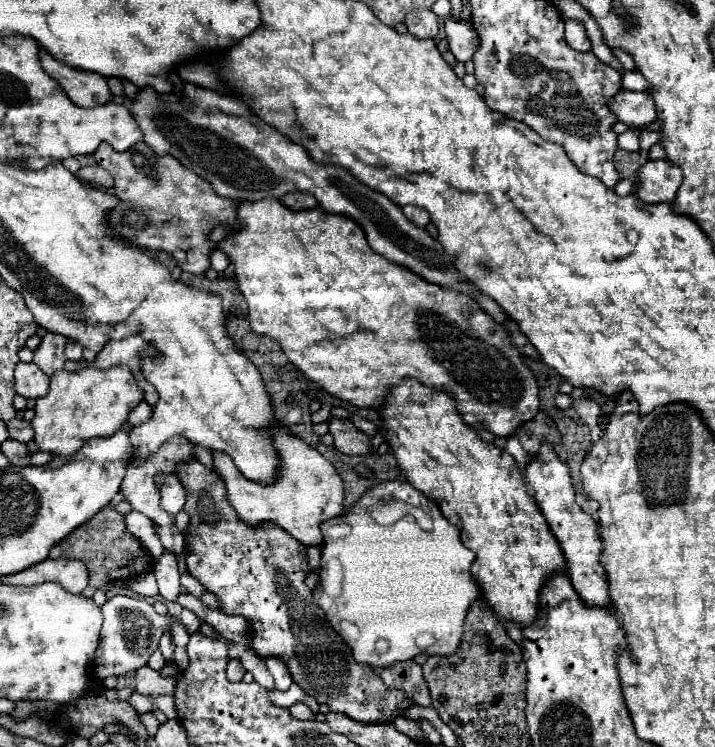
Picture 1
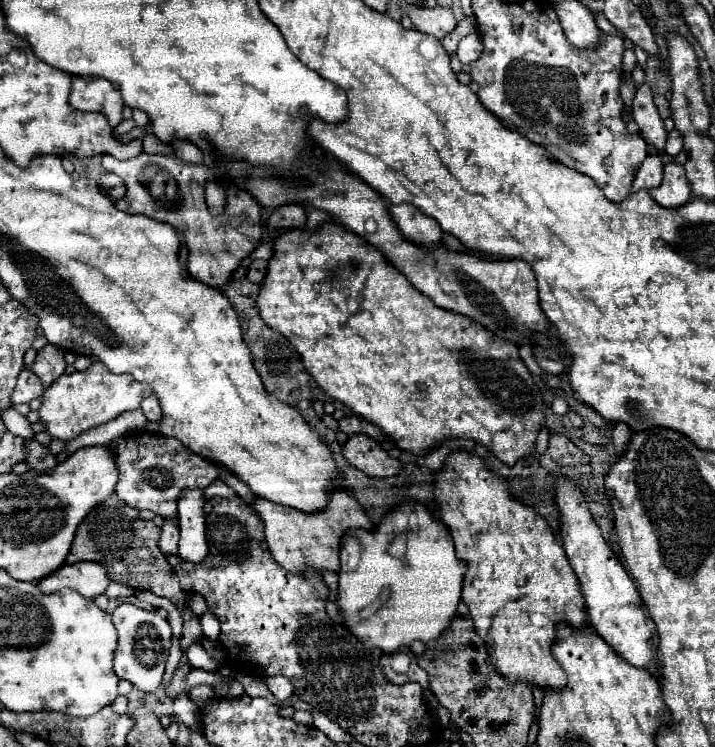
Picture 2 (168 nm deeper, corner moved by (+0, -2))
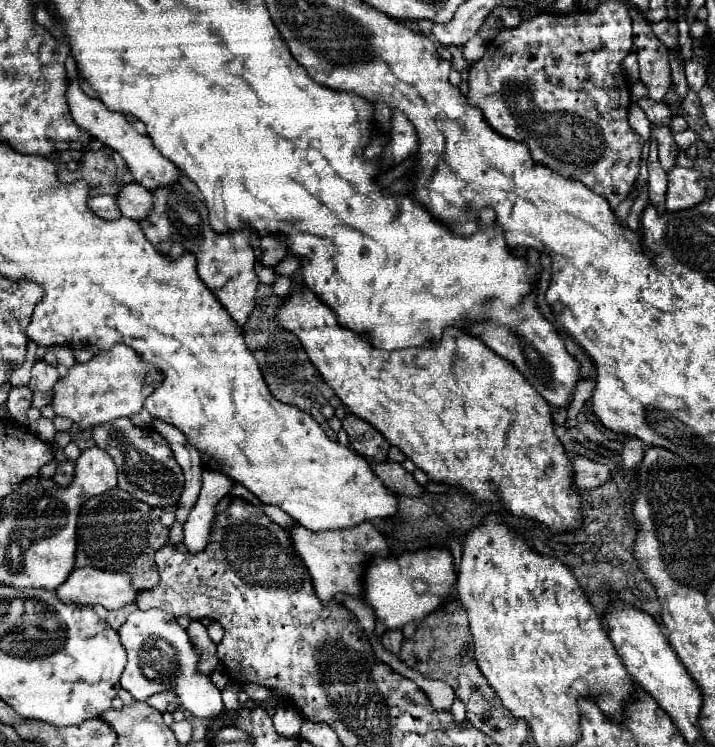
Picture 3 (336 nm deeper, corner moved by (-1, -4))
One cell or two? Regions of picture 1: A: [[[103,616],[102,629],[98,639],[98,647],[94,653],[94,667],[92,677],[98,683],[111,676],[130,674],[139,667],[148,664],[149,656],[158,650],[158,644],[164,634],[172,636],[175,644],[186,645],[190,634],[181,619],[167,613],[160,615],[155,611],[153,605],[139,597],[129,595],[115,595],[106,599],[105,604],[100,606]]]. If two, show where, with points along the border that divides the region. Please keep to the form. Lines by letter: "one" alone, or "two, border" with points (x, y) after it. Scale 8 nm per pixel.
A: one

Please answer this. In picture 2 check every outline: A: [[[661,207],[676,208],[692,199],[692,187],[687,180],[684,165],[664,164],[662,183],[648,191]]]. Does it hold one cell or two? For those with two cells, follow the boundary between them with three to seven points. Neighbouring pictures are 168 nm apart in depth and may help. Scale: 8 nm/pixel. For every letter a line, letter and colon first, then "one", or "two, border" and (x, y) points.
A: one

